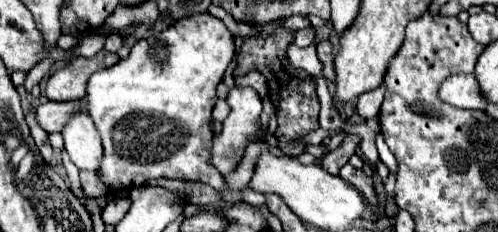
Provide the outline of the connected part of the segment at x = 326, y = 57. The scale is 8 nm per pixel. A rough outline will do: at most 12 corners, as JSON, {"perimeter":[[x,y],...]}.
{"perimeter":[[330,41],[318,43],[318,59],[326,81],[332,81]]}

